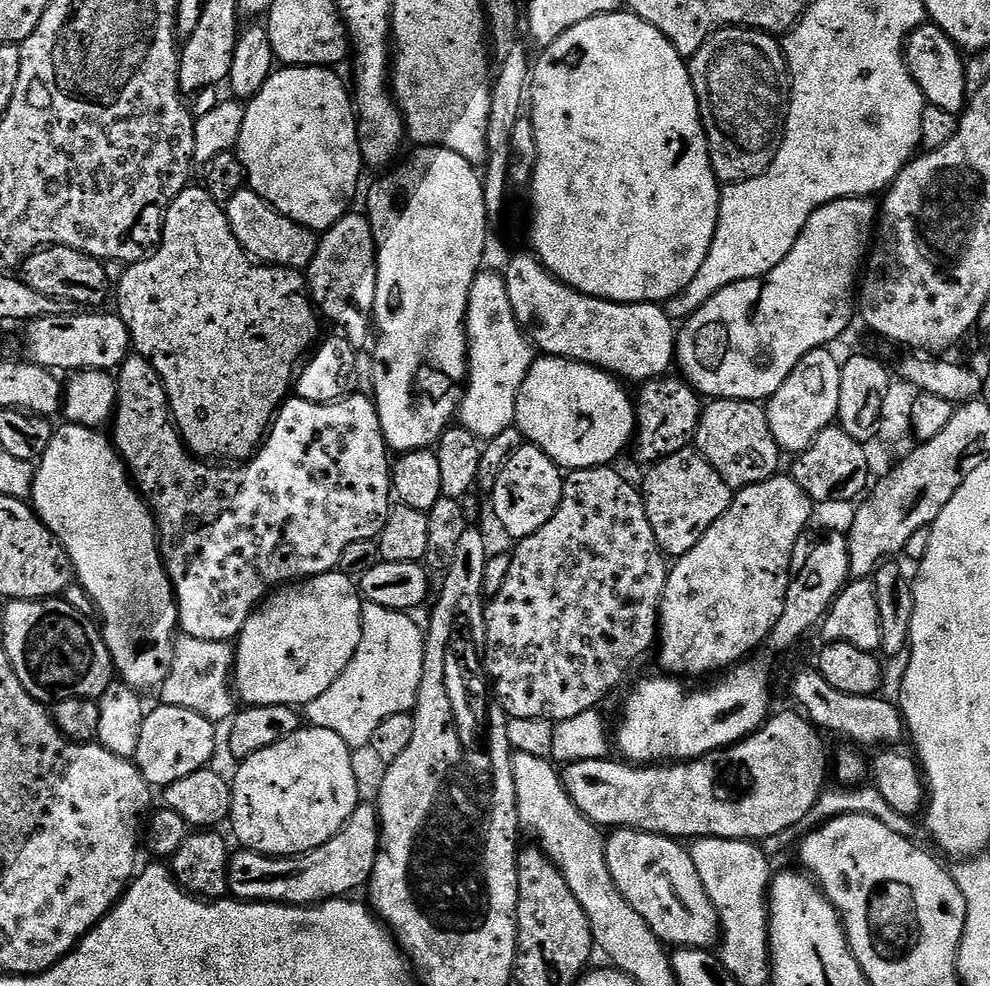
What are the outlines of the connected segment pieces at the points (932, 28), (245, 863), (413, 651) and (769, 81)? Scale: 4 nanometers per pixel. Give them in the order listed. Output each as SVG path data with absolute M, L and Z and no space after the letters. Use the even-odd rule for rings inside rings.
M925 22L912 31L904 45L904 60L908 63L912 81L922 90L925 101L940 112L960 114L966 107L970 87L968 76L964 73L964 60L960 56L963 56L961 49L937 24L931 22Z
M362 802L334 838L300 856L261 856L259 852L251 850L239 851L233 851L228 861L228 890L237 900L254 904L293 904L307 908L313 904L323 904L325 900L348 898L356 894L360 887L361 891L372 879L374 862L380 853L380 814L375 803Z
M365 603L361 607L360 617L362 618L362 638L358 642L358 650L354 650L354 658L350 658L346 670L342 670L342 674L334 678L326 694L303 705L302 708L303 719L311 727L334 730L334 734L338 734L338 738L342 738L342 742L346 742L353 750L367 749L371 745L374 730L378 730L378 726L382 726L386 718L394 718L394 714L403 712L411 713L415 709L424 665L425 633L421 625L419 628L411 620L412 616L407 611L396 611Z
M719 28L712 33L700 49L687 61L688 73L697 96L700 97L700 120L704 124L704 133L708 143L708 153L712 169L721 185L741 184L750 178L758 178L774 162L778 137L782 132L782 117L786 112L786 61L781 41L775 35L758 32L754 28Z

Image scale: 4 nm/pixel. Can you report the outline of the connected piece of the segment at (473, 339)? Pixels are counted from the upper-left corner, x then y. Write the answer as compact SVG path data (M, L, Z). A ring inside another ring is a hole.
M481 270L476 273L468 295L466 331L468 333L468 378L464 398L460 401L458 420L463 427L469 428L481 441L486 442L490 438L502 434L502 430L515 425L516 399L520 393L520 382L530 370L534 359L533 345L524 335L516 320L514 310L510 306L510 294L504 285L504 277L499 271Z

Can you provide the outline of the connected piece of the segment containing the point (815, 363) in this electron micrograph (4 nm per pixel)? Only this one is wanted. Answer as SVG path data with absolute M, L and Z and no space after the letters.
M827 347L810 350L794 366L790 378L782 382L782 386L774 395L769 396L766 401L766 411L770 424L770 434L774 434L776 444L781 453L799 454L822 434L822 430L833 427L840 415L838 398L842 390L842 378L840 377L841 361Z

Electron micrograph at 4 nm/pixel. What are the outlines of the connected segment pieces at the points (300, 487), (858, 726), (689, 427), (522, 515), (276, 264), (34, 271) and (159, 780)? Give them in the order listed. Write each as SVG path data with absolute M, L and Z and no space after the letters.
M130 354L120 363L116 377L116 411L114 425L114 447L124 461L128 475L141 496L144 497L156 522L156 535L160 541L160 556L164 560L164 568L172 583L172 593L176 596L176 609L180 615L179 631L190 638L202 639L206 642L232 642L240 635L246 622L256 611L258 605L273 590L287 586L293 582L308 579L310 576L321 576L339 569L339 560L346 546L352 542L376 540L384 529L384 523L394 500L392 490L392 470L390 467L390 449L384 442L382 426L376 413L376 401L371 395L353 394L332 404L311 404L299 398L289 398L280 406L266 439L257 448L255 456L245 460L239 466L213 466L203 459L197 458L188 451L176 425L172 419L172 410L168 406L168 395L164 389L162 378L154 370L148 359L139 354Z
M819 670L812 672L800 672L792 680L792 696L801 704L803 711L806 713L808 720L823 730L825 733L833 732L836 736L845 736L845 741L851 742L853 745L860 744L880 744L876 746L896 746L900 739L905 739L906 725L903 716L900 714L899 707L895 703L892 704L888 700L883 700L883 695L874 696L855 696L854 694L842 694L842 690L834 690L834 686L830 686L830 682L826 682L826 678L822 678Z
M665 374L658 380L649 380L639 389L639 392L640 400L638 396L638 401L634 406L636 409L634 448L636 444L637 462L644 464L643 466L651 466L666 459L670 454L685 451L695 441L702 411L702 397L687 380L676 374Z
M526 442L517 452L513 452L506 466L502 466L502 474L498 474L490 489L492 512L504 527L505 534L519 542L542 530L542 526L554 518L554 510L558 510L563 489L564 476L560 465L555 464L543 450Z
M245 186L242 190L238 190L238 194L230 198L226 211L234 238L238 238L238 242L253 260L274 268L307 270L311 266L314 254L320 245L317 233L286 218L251 188Z
M66 246L39 248L26 257L18 269L18 276L30 290L38 290L38 294L46 294L46 298L54 298L65 305L77 304L80 310L100 310L110 300L110 281L105 265L90 254Z
M161 703L158 708L147 713L141 722L134 763L136 769L146 778L153 789L163 790L168 784L178 782L200 769L207 769L216 752L217 725L201 714L182 706Z

